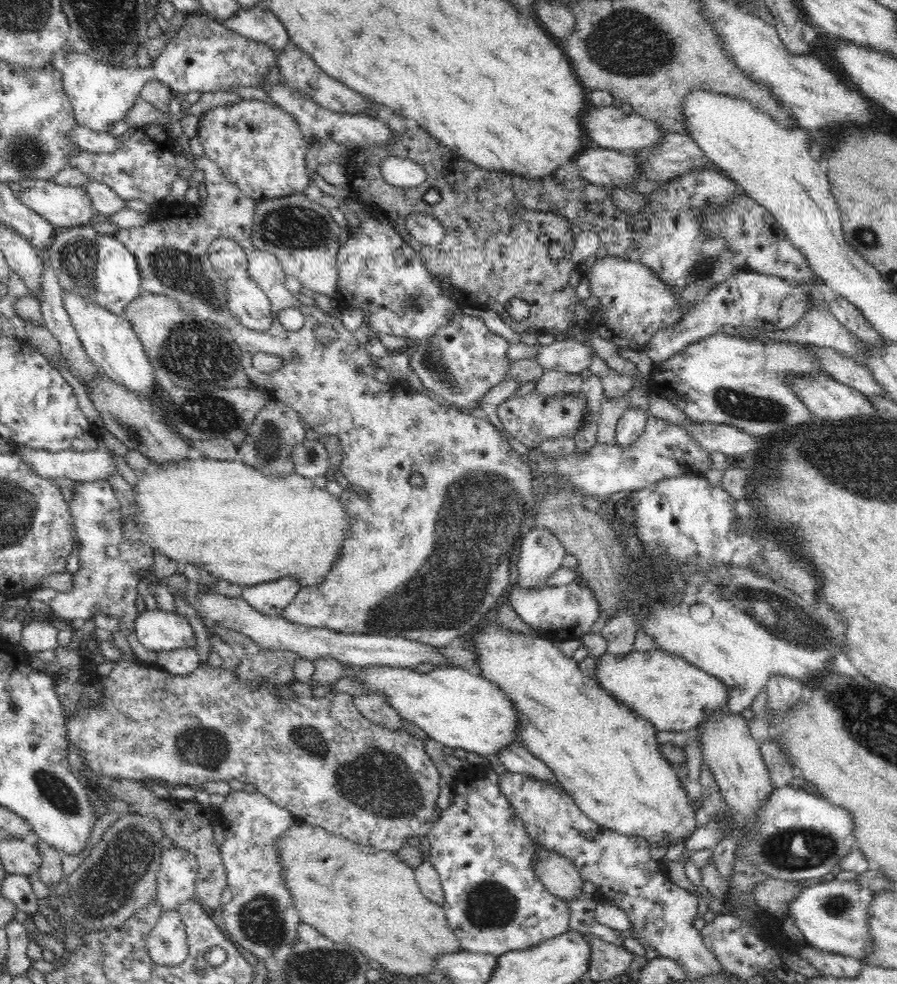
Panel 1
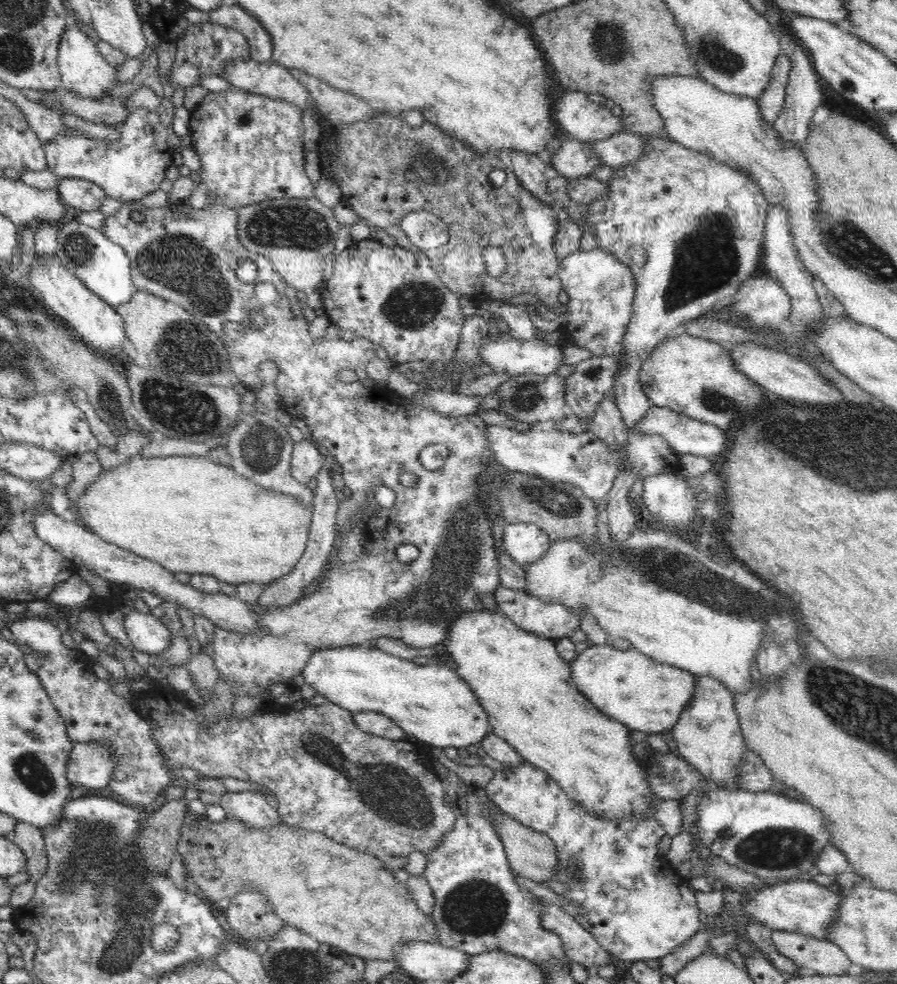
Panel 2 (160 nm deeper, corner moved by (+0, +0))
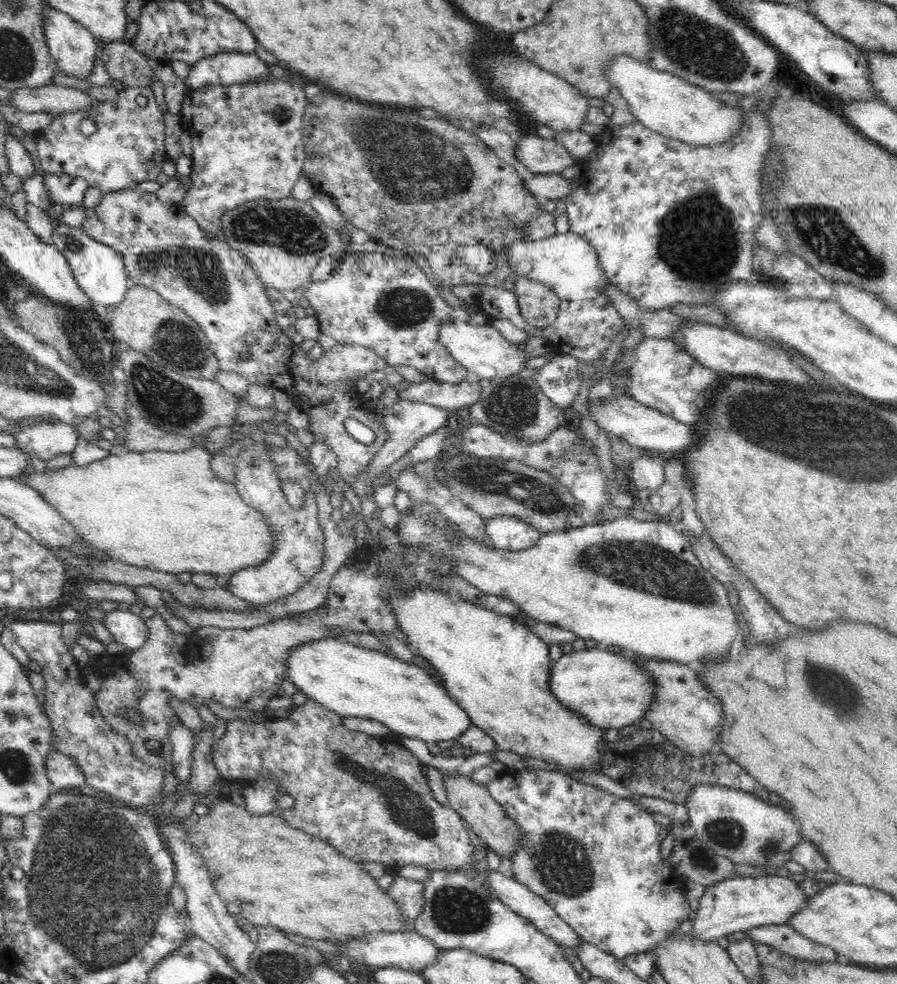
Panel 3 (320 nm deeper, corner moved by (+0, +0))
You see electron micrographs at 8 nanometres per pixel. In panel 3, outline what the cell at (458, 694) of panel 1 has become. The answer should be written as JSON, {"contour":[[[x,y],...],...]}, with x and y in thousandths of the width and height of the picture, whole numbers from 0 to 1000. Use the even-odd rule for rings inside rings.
{"contour":[[[372,647],[329,657],[322,664],[318,688],[338,706],[381,729],[418,732],[444,747],[494,758],[526,737],[525,730],[498,704],[494,694],[473,678],[466,678],[466,673],[454,674]]]}

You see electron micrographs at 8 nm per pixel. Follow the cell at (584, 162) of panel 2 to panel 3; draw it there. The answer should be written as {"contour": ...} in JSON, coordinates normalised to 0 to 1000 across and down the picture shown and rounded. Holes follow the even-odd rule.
{"contour":[[[599,136],[586,137],[574,145],[574,161],[591,175],[615,177],[640,168],[638,159],[619,141],[606,141]]]}

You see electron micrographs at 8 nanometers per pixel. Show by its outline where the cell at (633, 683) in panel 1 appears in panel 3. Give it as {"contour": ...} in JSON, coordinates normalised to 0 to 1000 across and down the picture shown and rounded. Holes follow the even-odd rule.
{"contour":[[[672,658],[652,659],[627,666],[613,678],[612,696],[620,711],[638,724],[650,728],[660,738],[667,740],[692,740],[719,731],[721,720],[728,712],[730,695],[724,683],[707,675],[701,669],[689,664],[680,664]]]}

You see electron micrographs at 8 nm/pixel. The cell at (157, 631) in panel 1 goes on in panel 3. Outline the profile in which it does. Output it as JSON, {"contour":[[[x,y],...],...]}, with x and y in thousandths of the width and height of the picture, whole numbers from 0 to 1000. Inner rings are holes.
{"contour":[[[140,618],[117,623],[115,635],[129,652],[138,654],[143,661],[156,659],[164,647],[164,636],[154,624]]]}

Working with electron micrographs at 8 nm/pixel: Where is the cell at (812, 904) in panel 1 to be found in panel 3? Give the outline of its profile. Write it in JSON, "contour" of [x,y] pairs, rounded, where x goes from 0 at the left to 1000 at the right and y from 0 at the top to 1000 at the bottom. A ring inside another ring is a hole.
{"contour":[[[818,887],[800,898],[787,900],[787,905],[780,913],[777,932],[771,936],[774,943],[770,947],[783,956],[796,957],[817,947],[831,947],[857,939],[876,940],[899,915],[901,912],[893,907],[890,896],[881,891],[864,888],[841,891]]]}

